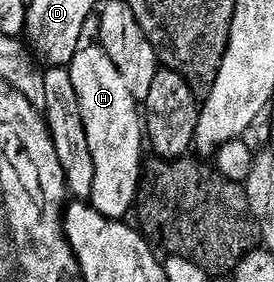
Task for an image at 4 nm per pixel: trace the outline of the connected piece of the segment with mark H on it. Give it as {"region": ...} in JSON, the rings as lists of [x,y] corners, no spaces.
{"region":[[[100,45],[80,46],[68,70],[72,89],[76,89],[76,101],[80,101],[80,117],[84,121],[84,133],[88,137],[94,166],[88,202],[104,217],[125,220],[126,214],[129,211],[131,214],[135,206],[144,170],[144,119],[140,114],[139,100],[128,93],[128,85],[124,85],[120,71],[112,65],[112,57],[108,57]]]}

